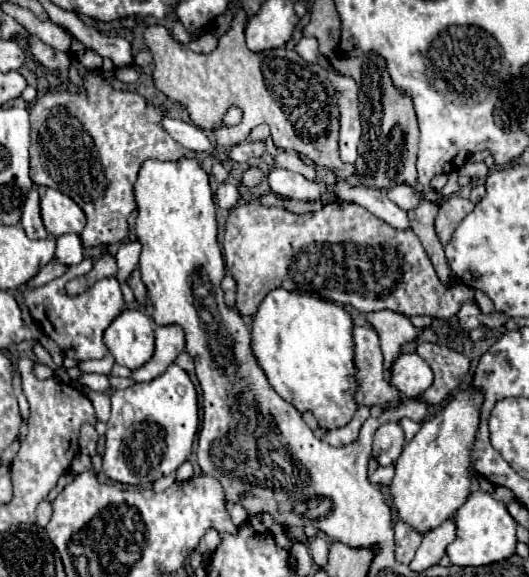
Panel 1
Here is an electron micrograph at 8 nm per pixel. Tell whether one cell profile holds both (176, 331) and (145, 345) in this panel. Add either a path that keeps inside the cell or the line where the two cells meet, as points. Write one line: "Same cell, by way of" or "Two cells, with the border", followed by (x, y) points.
Two cells, with the border (132, 371), (142, 368), (153, 357), (153, 354), (155, 353), (155, 325)

